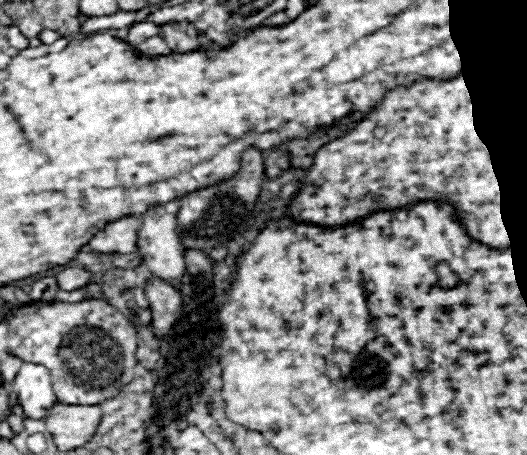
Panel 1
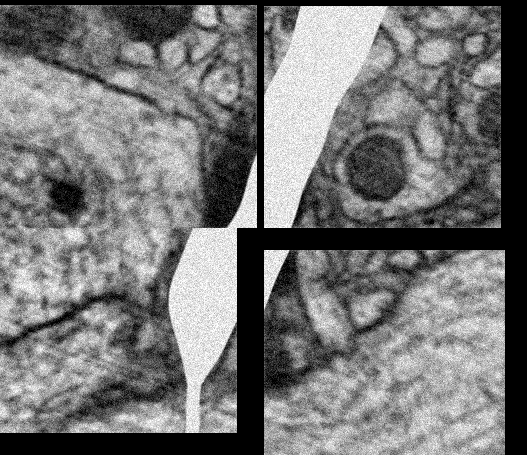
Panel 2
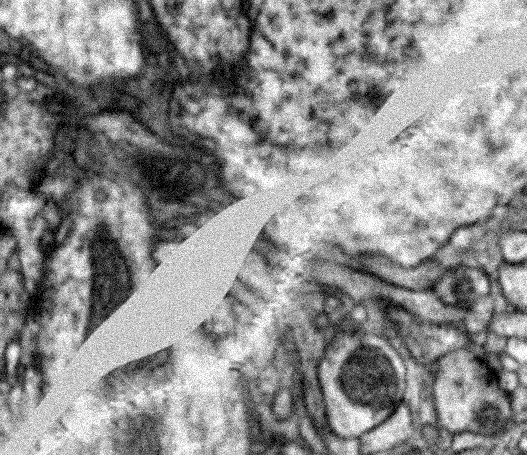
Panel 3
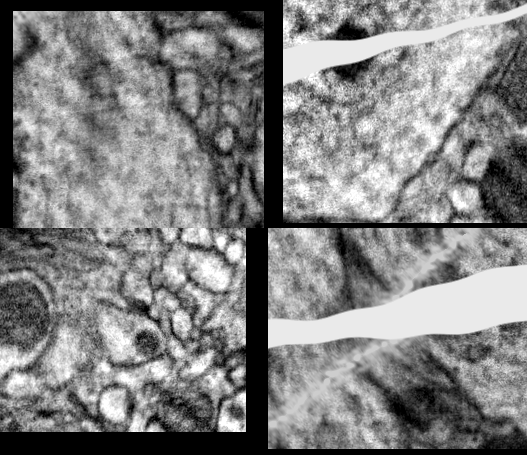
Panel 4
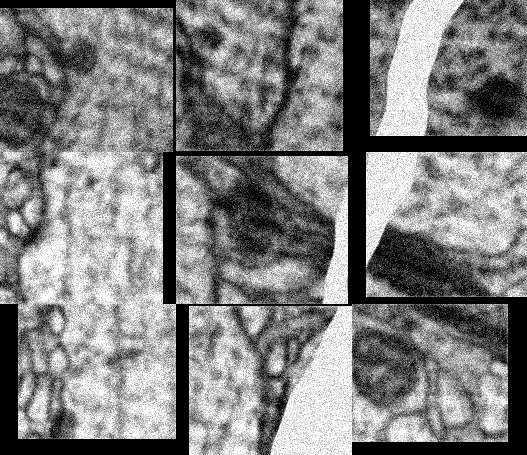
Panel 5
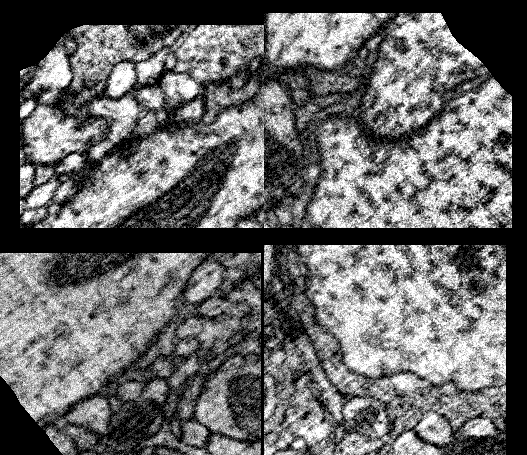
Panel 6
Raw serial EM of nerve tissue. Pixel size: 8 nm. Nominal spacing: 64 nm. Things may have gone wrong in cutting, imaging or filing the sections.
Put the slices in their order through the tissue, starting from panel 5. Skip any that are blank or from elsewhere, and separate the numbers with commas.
5, 1, 2, 4, 6, 3

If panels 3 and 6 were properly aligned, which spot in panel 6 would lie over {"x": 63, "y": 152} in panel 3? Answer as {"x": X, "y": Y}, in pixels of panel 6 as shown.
{"x": 253, "y": 83}

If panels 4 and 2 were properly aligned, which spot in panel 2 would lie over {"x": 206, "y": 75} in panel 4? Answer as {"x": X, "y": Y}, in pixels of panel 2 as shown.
{"x": 347, "y": 296}

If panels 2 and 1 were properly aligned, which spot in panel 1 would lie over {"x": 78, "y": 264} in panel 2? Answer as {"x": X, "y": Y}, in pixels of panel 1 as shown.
{"x": 351, "y": 265}

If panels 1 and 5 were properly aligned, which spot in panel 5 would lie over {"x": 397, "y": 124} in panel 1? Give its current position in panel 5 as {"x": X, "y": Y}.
{"x": 206, "y": 8}

